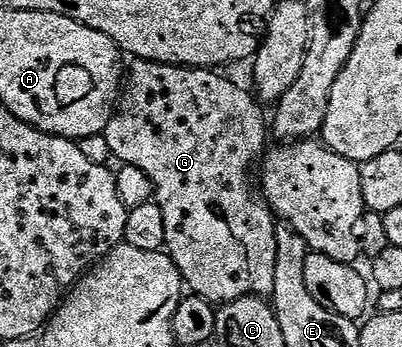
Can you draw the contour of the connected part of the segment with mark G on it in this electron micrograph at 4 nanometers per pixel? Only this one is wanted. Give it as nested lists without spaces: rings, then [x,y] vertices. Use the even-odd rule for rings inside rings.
[[[140,59],[134,60],[132,63],[134,65],[130,69],[128,66],[127,69],[128,81],[123,89],[119,108],[114,112],[113,118],[109,120],[109,126],[105,128],[104,135],[107,143],[111,143],[111,151],[118,162],[131,167],[139,167],[153,181],[155,200],[161,206],[163,219],[167,223],[165,249],[170,259],[176,263],[181,272],[184,284],[196,296],[214,303],[238,301],[240,297],[268,298],[275,287],[275,235],[277,234],[278,222],[275,220],[273,210],[269,208],[254,181],[255,166],[267,149],[267,144],[265,145],[267,117],[261,114],[260,107],[262,108],[262,106],[259,104],[258,98],[250,90],[249,94],[247,90],[240,89],[235,82],[220,77],[220,72],[212,69],[188,69],[185,65],[164,65],[158,61],[143,61]]]

